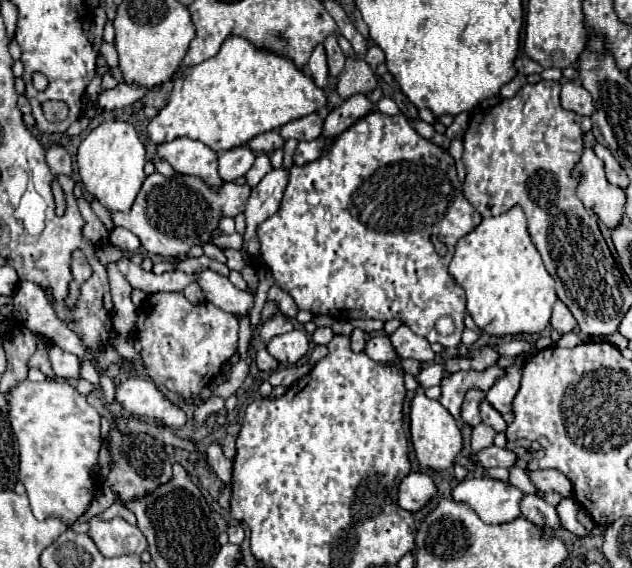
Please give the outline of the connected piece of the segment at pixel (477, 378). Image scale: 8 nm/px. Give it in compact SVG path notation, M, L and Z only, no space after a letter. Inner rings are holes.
M495 366L487 368L485 372L455 372L449 378L441 382L441 404L451 412L451 416L461 422L461 404L463 396L469 388L491 388L501 376L505 374L505 368Z

